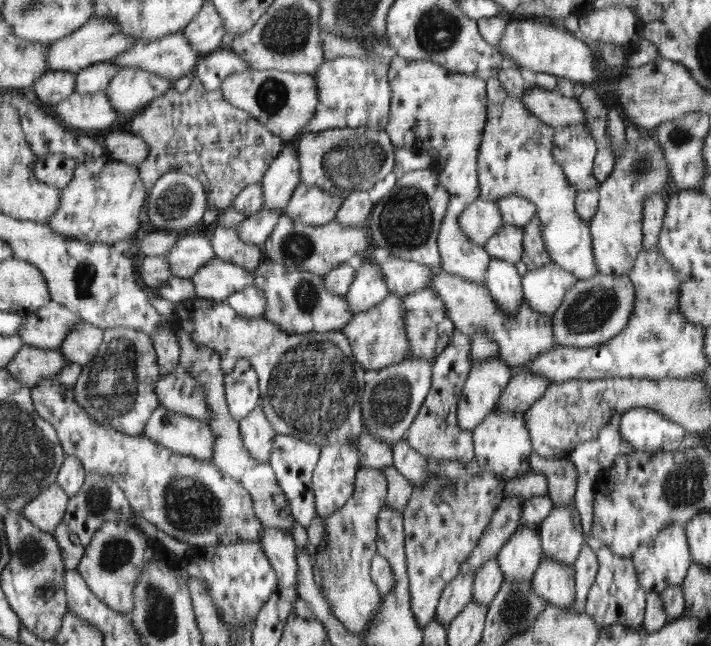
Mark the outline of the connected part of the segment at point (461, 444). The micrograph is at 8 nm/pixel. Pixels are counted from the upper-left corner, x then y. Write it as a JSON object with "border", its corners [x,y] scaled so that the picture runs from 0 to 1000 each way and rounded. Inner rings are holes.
{"border":[[[643,508],[633,519],[633,533],[608,557],[608,601],[599,615],[591,638],[577,656],[571,678],[577,693],[596,707],[619,709],[620,712],[641,712],[655,723],[668,706],[664,666],[650,666],[644,659],[644,621],[657,587],[661,567],[661,526]]]}

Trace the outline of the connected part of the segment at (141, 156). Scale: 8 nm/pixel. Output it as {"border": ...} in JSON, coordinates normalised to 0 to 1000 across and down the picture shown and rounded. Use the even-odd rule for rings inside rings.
{"border":[[[152,203],[142,211],[149,223],[152,240],[165,249],[195,255],[208,243],[211,229],[194,211]]]}

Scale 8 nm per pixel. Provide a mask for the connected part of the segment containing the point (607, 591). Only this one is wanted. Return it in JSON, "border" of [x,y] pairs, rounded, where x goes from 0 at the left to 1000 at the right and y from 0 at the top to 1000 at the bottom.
{"border":[[[840,844],[840,848],[841,885],[826,920],[823,950],[827,950],[844,974],[864,966],[889,972],[889,975],[903,972],[907,957],[909,916],[897,904],[897,889],[895,889],[890,867],[861,858],[852,845]]]}

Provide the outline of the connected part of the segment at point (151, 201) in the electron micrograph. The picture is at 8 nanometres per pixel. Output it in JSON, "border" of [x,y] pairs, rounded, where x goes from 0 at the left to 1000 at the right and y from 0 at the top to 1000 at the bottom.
{"border":[[[238,266],[229,269],[211,291],[205,307],[205,328],[219,356],[239,356],[253,362],[267,361],[280,345],[304,344],[311,325],[291,316],[291,300],[286,285],[267,269]]]}

